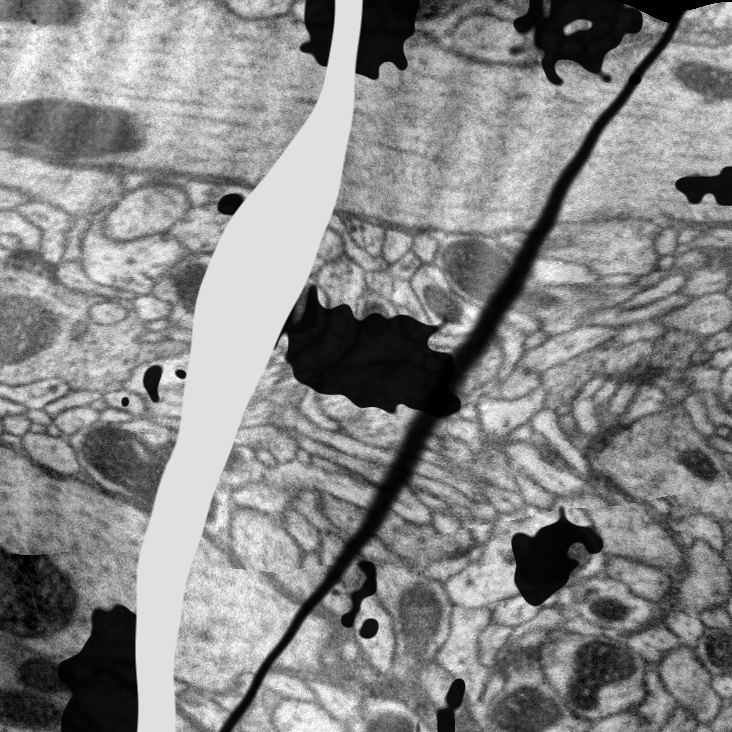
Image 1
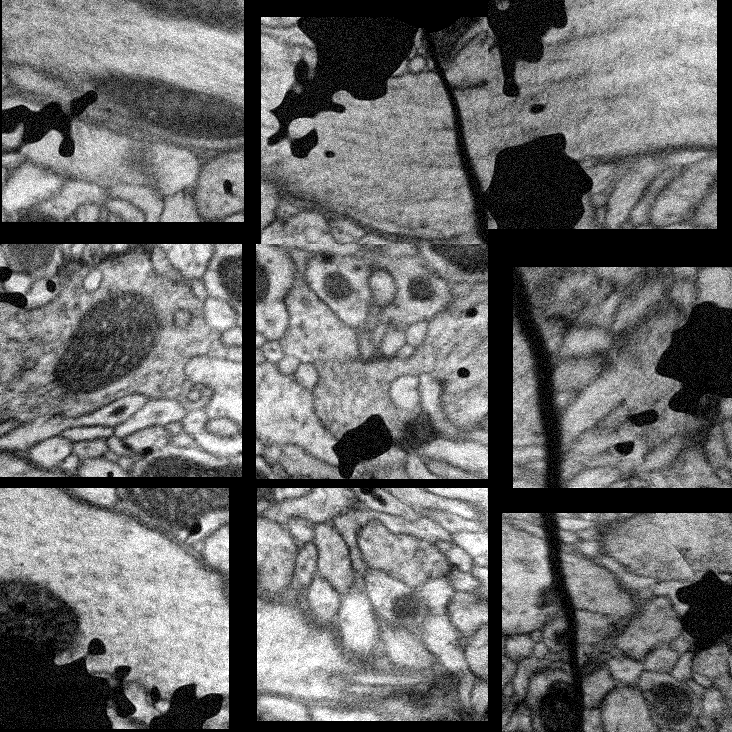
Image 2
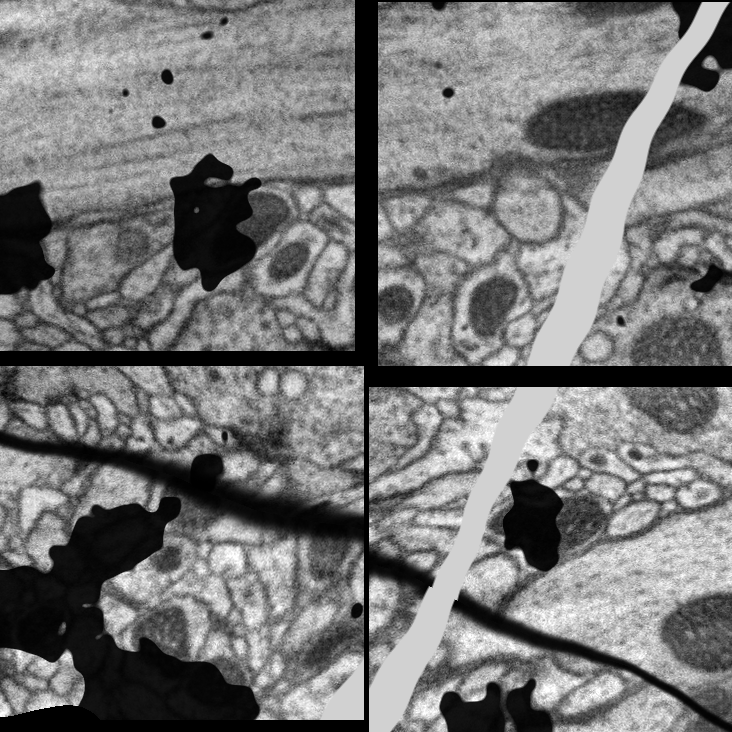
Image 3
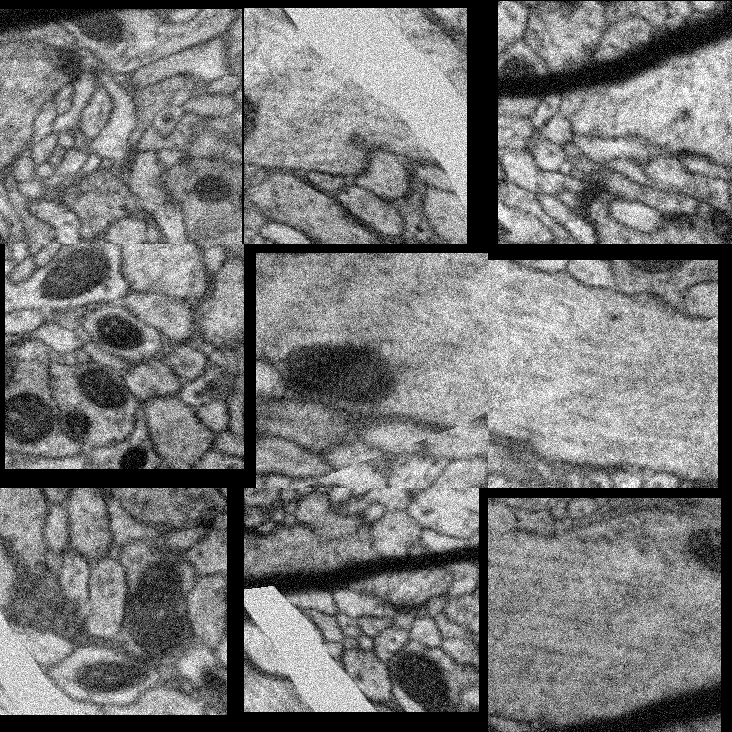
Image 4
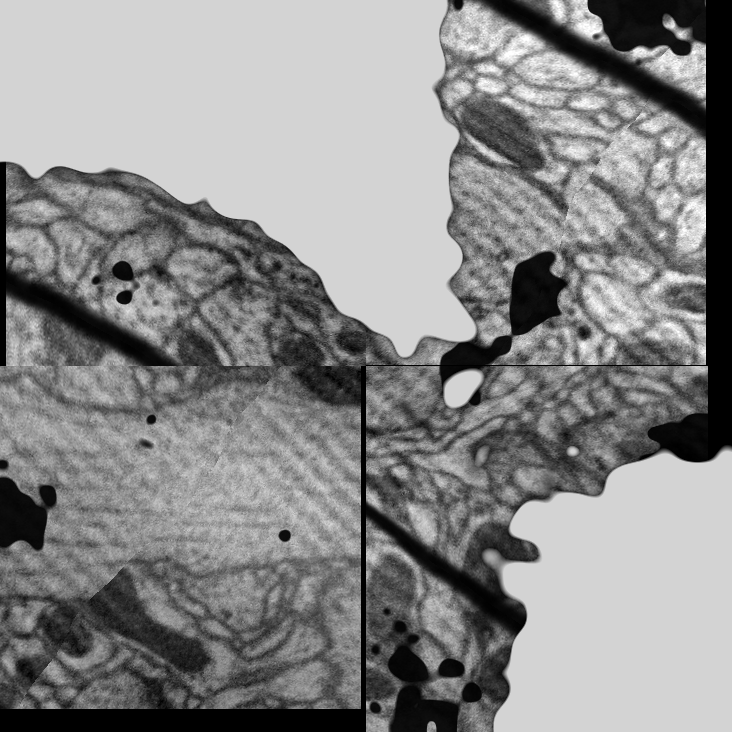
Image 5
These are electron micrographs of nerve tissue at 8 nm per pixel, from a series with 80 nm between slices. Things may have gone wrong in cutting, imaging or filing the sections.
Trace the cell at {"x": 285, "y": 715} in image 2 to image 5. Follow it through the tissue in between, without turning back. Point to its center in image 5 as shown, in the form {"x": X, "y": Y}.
{"x": 594, "y": 262}

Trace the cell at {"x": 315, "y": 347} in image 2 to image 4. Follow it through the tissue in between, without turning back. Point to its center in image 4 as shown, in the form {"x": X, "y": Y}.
{"x": 561, "y": 34}

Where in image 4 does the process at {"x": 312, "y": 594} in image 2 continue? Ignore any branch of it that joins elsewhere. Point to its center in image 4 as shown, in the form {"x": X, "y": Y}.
{"x": 74, "y": 582}

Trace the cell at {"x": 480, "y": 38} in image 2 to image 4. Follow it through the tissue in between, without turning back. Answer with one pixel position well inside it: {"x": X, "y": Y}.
{"x": 495, "y": 523}

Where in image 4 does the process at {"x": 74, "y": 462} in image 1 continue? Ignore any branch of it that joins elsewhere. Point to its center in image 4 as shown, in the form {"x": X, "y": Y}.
{"x": 367, "y": 674}

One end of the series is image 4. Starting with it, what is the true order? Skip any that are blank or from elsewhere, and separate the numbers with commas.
4, 5, 1, 3, 2

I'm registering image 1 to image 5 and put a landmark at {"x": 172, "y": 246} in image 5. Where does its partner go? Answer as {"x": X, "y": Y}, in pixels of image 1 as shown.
{"x": 173, "y": 212}

